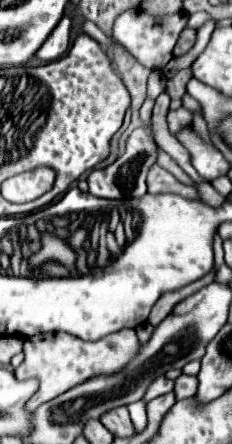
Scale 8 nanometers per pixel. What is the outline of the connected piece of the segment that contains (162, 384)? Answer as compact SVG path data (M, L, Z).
M159 376L159 378L155 378L155 380L151 382L151 386L149 386L147 394L143 396L143 400L145 400L145 402L151 402L153 398L157 398L157 396L161 396L161 394L171 392L171 390L173 390L173 386L175 386L175 382L173 382L173 380L167 380L167 378Z

